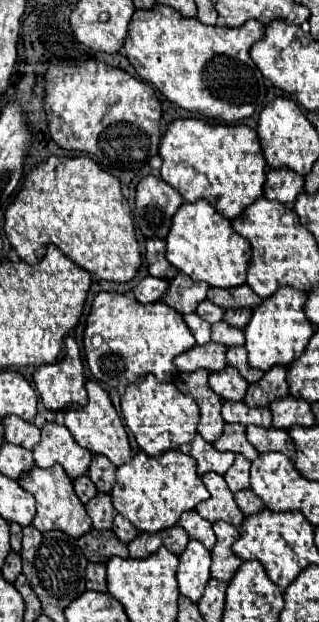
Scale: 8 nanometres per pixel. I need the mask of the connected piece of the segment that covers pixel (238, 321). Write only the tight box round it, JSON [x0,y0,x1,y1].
[224,308,252,330]

